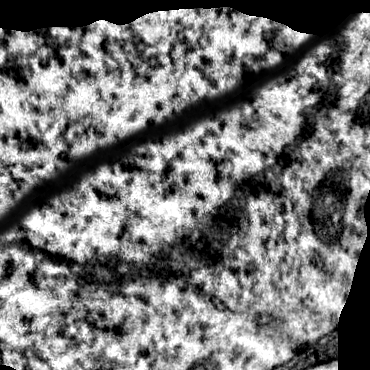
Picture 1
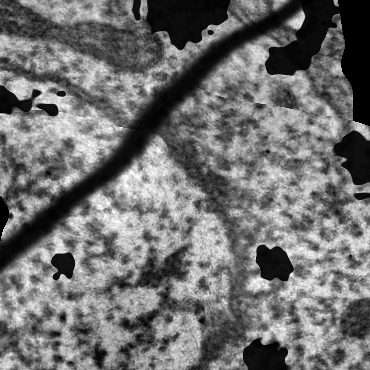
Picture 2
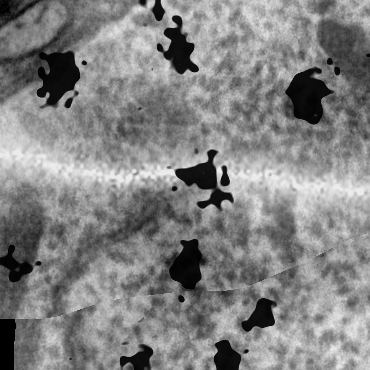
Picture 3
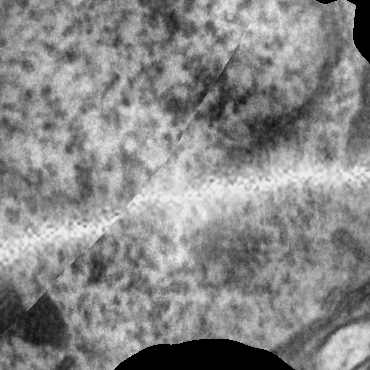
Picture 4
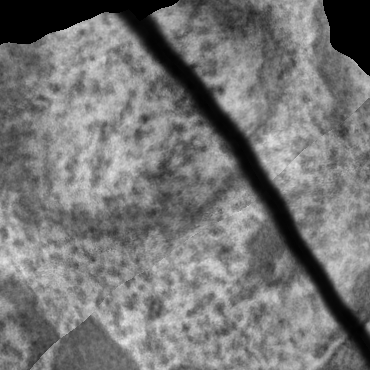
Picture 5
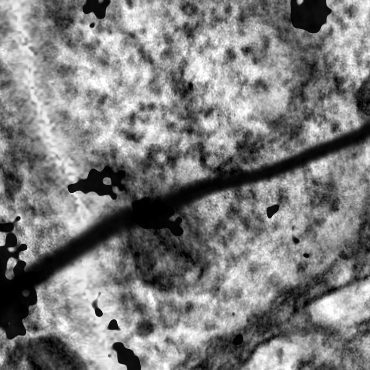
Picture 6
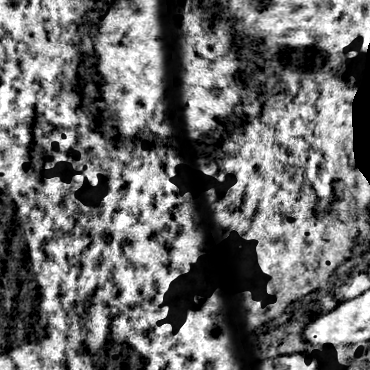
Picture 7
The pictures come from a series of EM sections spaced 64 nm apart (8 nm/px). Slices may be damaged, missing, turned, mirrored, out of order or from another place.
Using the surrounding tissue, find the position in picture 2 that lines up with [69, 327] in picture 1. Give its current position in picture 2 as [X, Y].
[316, 242]

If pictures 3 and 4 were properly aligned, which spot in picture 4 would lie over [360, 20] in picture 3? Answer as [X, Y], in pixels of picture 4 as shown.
[28, 350]

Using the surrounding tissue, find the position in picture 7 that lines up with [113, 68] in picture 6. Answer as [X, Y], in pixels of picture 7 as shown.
[137, 50]

